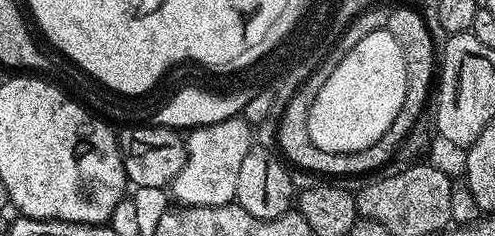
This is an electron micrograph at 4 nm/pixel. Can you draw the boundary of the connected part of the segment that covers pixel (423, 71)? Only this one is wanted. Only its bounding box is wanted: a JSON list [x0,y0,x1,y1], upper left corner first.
[277,56,433,176]

